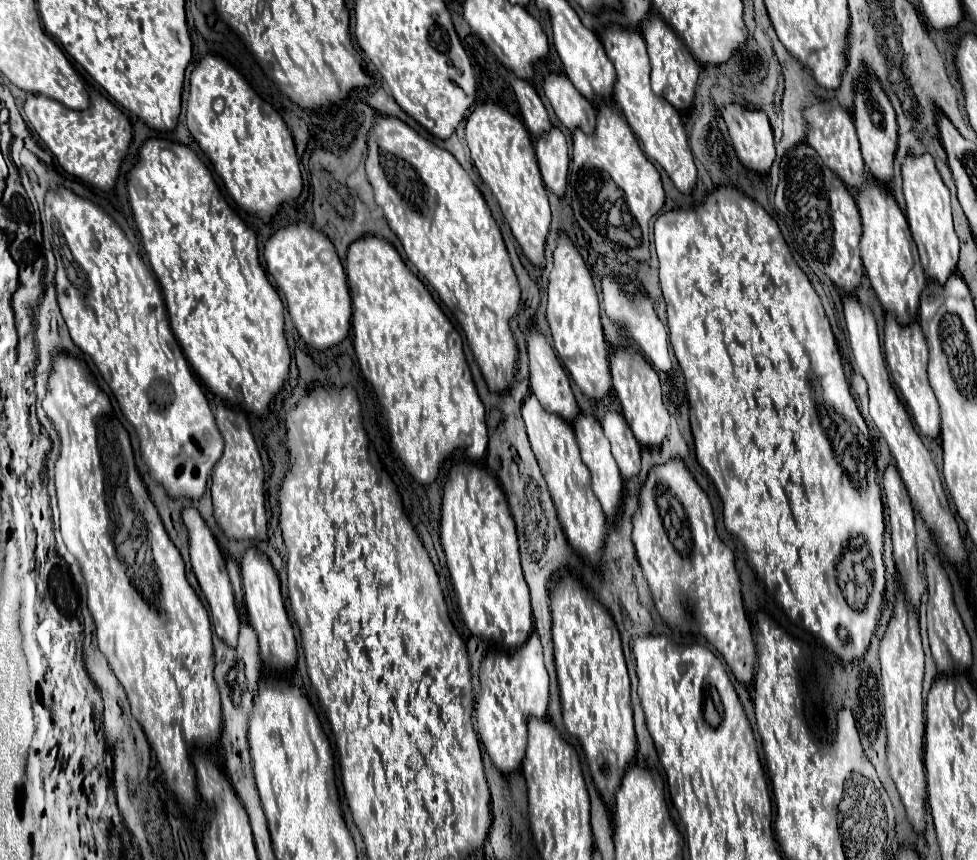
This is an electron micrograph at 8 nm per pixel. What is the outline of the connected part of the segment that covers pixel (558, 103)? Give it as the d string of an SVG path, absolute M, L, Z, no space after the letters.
M549 74L543 82L547 100L551 102L557 118L569 130L583 130L585 134L595 132L595 108L583 98L565 74Z

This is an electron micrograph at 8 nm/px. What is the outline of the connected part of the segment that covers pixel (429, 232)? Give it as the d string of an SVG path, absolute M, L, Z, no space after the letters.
M379 116L373 132L369 134L367 144L369 154L365 160L365 168L375 192L375 202L383 208L383 214L391 230L401 240L407 258L427 278L427 282L435 288L443 304L453 312L453 316L461 324L489 390L507 390L513 382L519 356L513 332L509 328L509 318L519 308L519 284L507 248L503 244L499 226L493 220L491 210L487 208L481 192L459 166L459 162L453 158L453 154L425 140L399 118Z

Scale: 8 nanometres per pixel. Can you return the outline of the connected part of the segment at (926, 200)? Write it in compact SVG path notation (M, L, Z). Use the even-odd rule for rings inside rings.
M929 154L905 158L905 162L903 162L903 194L905 194L905 216L909 222L913 240L919 248L923 270L933 282L943 284L957 268L959 240L953 230L949 190L943 184L943 180L935 168L935 162Z

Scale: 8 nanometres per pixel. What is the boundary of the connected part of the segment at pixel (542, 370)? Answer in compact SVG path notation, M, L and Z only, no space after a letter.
M535 328L531 330L525 330L525 340L527 340L527 352L529 352L529 370L531 370L531 392L537 396L537 400L541 402L541 406L551 412L551 414L557 414L561 416L565 422L573 422L579 414L579 408L577 408L577 402L575 402L575 396L571 392L571 384L569 384L569 378L553 350L553 346L545 340L545 336L541 336L541 332L537 332Z

